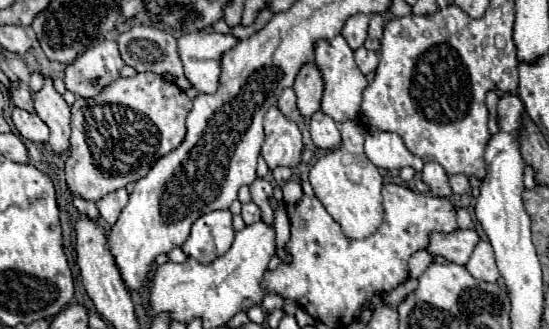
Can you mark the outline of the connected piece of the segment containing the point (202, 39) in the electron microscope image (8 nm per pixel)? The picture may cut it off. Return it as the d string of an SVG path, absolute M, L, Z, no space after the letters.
M206 30L186 34L178 40L184 74L198 92L216 92L220 78L220 58L236 44L238 38L234 38L232 34L218 34Z

